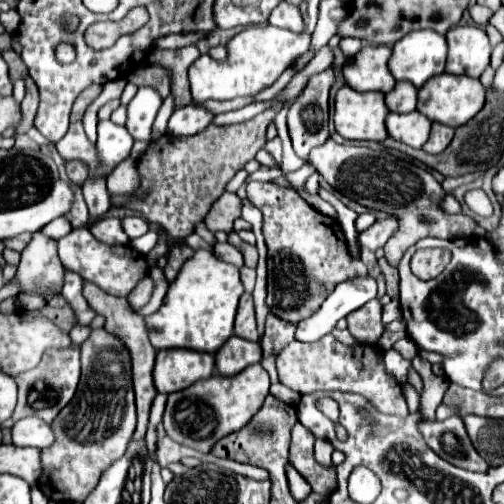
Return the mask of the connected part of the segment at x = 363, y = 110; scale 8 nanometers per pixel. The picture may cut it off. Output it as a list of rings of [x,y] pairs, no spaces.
[[[342,86],[334,102],[334,126],[346,140],[376,140],[388,138],[386,116],[388,106],[382,92],[356,92]]]

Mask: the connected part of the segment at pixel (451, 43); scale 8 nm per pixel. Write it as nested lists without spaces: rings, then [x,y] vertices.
[[[454,26],[446,34],[448,40],[448,74],[464,74],[480,78],[490,64],[492,46],[484,28],[480,26]]]

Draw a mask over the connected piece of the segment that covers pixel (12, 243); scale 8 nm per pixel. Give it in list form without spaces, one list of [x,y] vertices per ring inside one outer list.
[[[18,234],[16,238],[4,240],[4,244],[6,244],[6,248],[12,248],[16,252],[22,252],[26,248],[26,244],[30,242],[30,238],[32,238],[32,234]]]

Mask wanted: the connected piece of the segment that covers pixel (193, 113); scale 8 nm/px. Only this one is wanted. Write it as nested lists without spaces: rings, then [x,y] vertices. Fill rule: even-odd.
[[[194,106],[178,108],[178,110],[174,110],[174,114],[168,120],[166,134],[170,134],[170,136],[194,136],[194,134],[202,132],[212,122],[212,118],[214,116],[210,112],[206,112],[204,108],[194,108]]]

